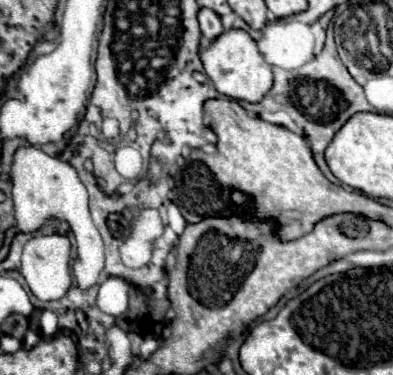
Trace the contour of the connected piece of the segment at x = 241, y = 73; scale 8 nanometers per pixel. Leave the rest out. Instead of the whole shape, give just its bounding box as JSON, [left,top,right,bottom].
[200,28,272,102]

